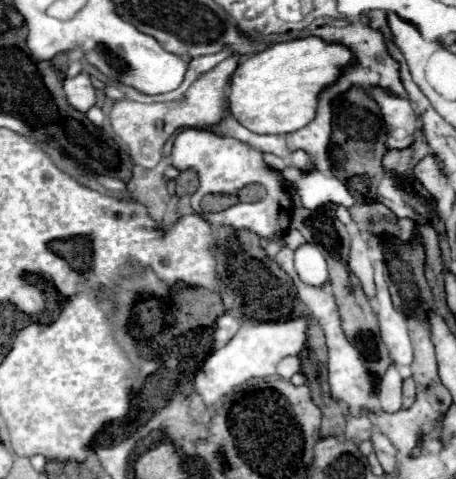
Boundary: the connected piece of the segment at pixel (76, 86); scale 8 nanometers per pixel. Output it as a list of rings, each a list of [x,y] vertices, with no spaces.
[[[88,74],[66,78],[64,92],[66,92],[68,102],[80,112],[88,112],[96,104],[96,88],[92,86],[92,80]]]

